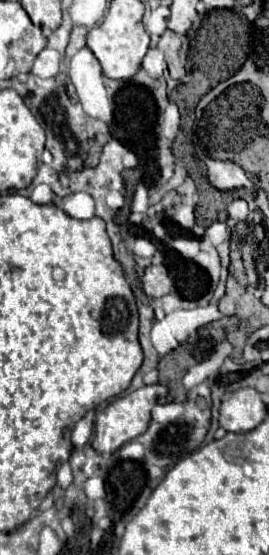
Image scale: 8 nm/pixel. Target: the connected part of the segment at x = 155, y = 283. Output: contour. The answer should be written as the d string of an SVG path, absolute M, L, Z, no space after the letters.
M155 264L147 266L145 274L141 278L141 284L143 284L145 294L151 296L151 298L169 294L171 286L173 286L173 282L171 282L171 278L167 274L167 268L163 264L159 264L159 266L155 266Z

